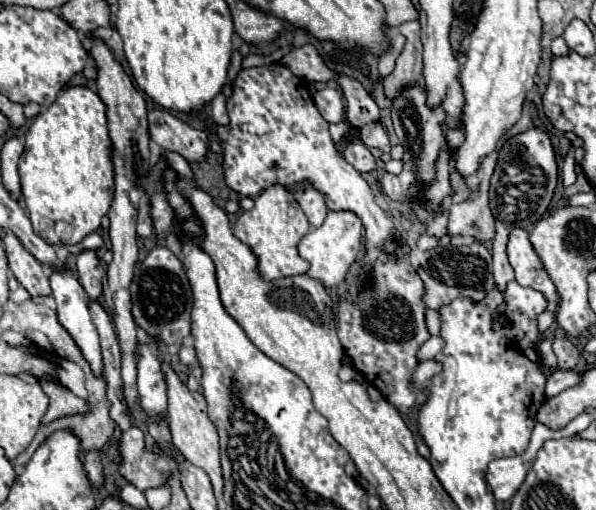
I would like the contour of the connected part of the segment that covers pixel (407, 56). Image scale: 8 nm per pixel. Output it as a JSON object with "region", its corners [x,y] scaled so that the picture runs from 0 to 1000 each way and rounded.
{"region":[[[703,39],[669,51],[669,63],[683,75],[683,82],[666,114],[663,137],[646,153],[646,184],[653,192],[663,192],[680,169],[710,157],[710,86],[703,75],[703,59]]]}

